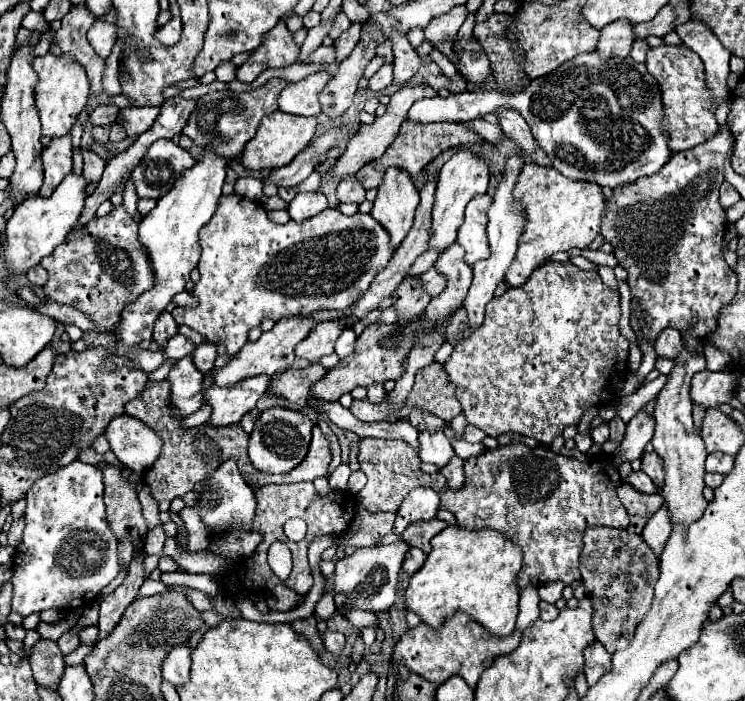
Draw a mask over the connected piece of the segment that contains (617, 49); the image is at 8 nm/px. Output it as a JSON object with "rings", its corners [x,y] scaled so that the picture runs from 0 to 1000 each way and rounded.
{"rings":[[[826,30],[807,41],[807,56],[801,64],[801,76],[812,84],[820,81],[842,81],[847,73],[847,64],[852,58],[852,44],[844,30]]]}

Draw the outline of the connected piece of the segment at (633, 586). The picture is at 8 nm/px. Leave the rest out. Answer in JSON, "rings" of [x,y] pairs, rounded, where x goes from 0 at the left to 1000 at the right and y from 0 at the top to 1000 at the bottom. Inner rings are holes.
{"rings":[[[791,752],[783,763],[783,783],[777,795],[780,829],[788,852],[796,857],[796,903],[817,932],[839,926],[852,903],[858,886],[868,877],[877,857],[877,835],[885,826],[885,797],[860,763],[842,760],[842,755]]]}

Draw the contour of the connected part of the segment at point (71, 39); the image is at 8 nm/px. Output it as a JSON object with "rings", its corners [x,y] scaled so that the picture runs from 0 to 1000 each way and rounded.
{"rings":[[[98,7],[98,13],[82,27],[82,41],[74,44],[71,58],[82,67],[85,76],[101,76],[103,87],[117,98],[117,110],[122,118],[122,136],[138,133],[136,110],[141,84],[136,84],[117,58],[117,44],[128,33],[128,21],[117,13],[117,7]]]}

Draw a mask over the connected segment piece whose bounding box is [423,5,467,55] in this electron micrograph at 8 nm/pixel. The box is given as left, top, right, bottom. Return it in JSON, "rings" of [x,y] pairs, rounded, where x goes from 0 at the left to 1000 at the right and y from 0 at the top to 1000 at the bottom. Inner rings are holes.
{"rings":[[[624,7],[608,10],[595,24],[584,24],[584,30],[579,30],[579,36],[573,36],[573,41],[568,41],[570,58],[576,58],[592,76],[603,78],[605,76],[605,64],[608,64],[608,56],[613,53],[613,44],[621,36],[624,24],[627,24]]]}

